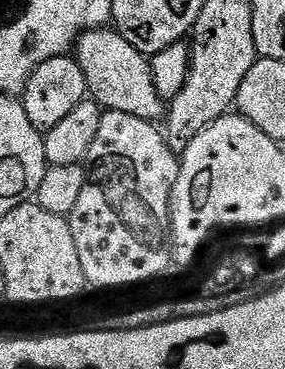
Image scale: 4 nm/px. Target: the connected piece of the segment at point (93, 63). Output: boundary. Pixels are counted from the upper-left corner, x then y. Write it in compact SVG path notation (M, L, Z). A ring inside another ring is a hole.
M100 29L85 32L75 44L73 55L81 65L81 73L85 73L88 96L100 107L117 113L133 113L152 121L164 114L165 100L157 93L157 85L153 85L150 58L129 45L118 31Z

